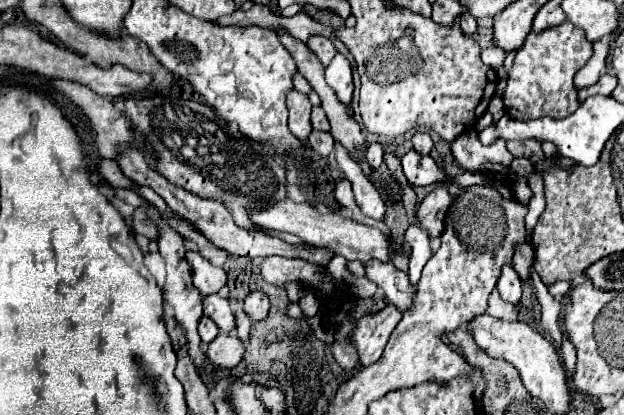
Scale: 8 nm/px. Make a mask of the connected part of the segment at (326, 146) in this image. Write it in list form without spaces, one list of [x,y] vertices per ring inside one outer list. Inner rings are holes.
[[[312,132],[308,136],[308,146],[318,152],[320,156],[328,156],[334,150],[334,138],[330,132]]]

